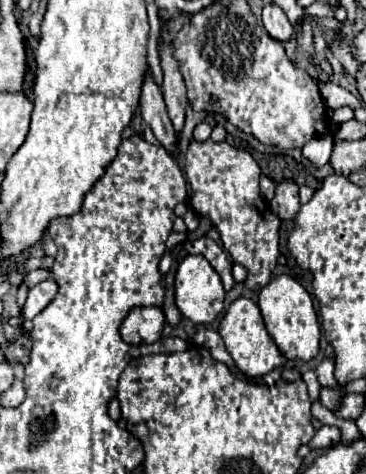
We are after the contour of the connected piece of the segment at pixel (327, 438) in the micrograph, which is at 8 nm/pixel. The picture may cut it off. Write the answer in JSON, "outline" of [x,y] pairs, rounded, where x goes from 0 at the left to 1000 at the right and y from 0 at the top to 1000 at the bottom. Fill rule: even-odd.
{"outline":[[[880,899],[863,916],[858,916],[858,924],[842,932],[842,941],[852,945],[852,949],[863,949],[863,945],[902,945],[913,932],[923,932],[923,924],[929,924],[929,907],[918,903],[918,899]]]}

